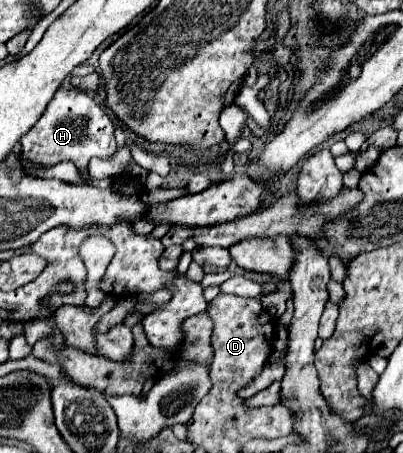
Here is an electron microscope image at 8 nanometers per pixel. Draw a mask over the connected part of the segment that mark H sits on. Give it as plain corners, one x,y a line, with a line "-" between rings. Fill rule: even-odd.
58,89
36,125
22,137
20,155
44,165
56,165
70,159
78,169
84,169
92,157
108,159
114,155
114,151
114,123
102,111
102,107
86,93
74,89

